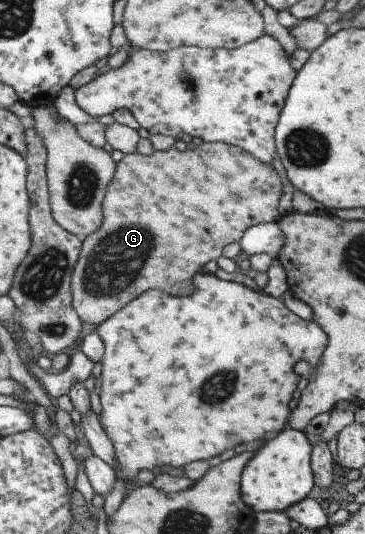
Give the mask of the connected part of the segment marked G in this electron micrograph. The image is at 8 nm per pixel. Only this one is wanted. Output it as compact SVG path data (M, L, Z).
M204 141L198 146L188 145L183 151L177 150L172 146L167 151L155 151L151 155L124 154L123 158L118 162L118 170L111 180L107 190L107 197L103 202L103 225L95 233L92 233L90 237L84 238L83 249L75 266L71 285L73 288L73 305L80 318L86 323L99 326L149 290L158 289L176 297L192 295L195 291L194 277L200 273L200 266L204 266L210 260L216 260L216 258L223 256L223 250L232 243L239 243L250 227L264 223L274 223L280 219L278 204L282 200L282 192L284 192L284 184L282 184L282 178L280 178L278 170L236 145L228 145L223 142L207 143Z

